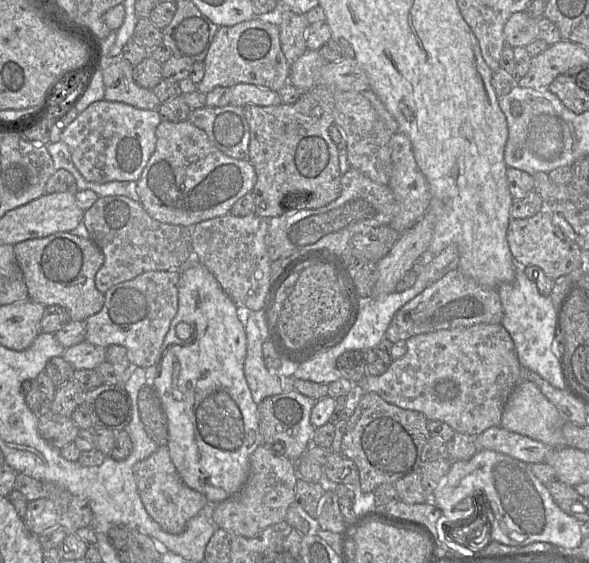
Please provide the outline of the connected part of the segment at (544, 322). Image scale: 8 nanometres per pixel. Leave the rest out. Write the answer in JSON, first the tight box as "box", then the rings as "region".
{"box":[497,264,566,389],"region":[[[517,264],[514,280],[497,286],[504,312],[500,324],[510,334],[523,368],[536,372],[558,389],[566,389],[558,342],[562,299],[555,307],[550,297],[541,295],[536,284],[526,277],[523,268]]]}

